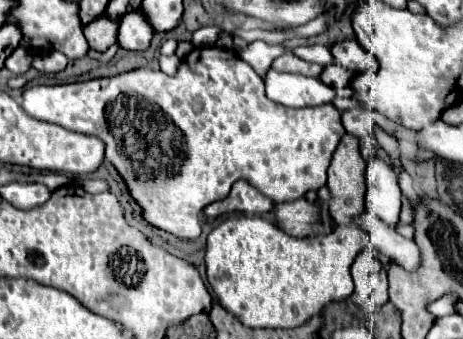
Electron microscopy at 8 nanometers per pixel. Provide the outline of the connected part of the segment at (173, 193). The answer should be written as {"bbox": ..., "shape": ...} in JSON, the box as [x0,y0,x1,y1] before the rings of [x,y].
{"bbox":[22,47,344,239],"shape":[[[196,47],[182,61],[180,71],[174,77],[170,77],[162,71],[154,71],[150,67],[138,67],[138,69],[132,69],[132,71],[126,71],[126,73],[120,73],[120,75],[98,77],[98,79],[90,79],[90,81],[78,81],[78,83],[66,83],[66,85],[34,85],[34,87],[24,89],[22,109],[28,115],[32,115],[34,119],[56,123],[56,125],[62,125],[64,129],[86,133],[86,135],[96,135],[98,139],[102,139],[108,147],[108,161],[120,171],[120,175],[124,177],[124,181],[130,187],[132,197],[142,205],[146,221],[160,227],[160,229],[164,229],[164,231],[168,231],[168,233],[184,237],[184,239],[196,239],[200,235],[202,209],[208,203],[224,199],[228,195],[230,187],[238,179],[250,181],[254,187],[258,187],[266,197],[274,199],[276,203],[296,201],[296,199],[304,197],[308,191],[318,191],[322,185],[326,185],[326,169],[330,165],[334,149],[338,147],[338,143],[344,135],[344,127],[342,127],[342,121],[340,121],[340,111],[332,103],[326,103],[326,105],[320,105],[320,107],[304,107],[304,109],[292,109],[292,107],[284,107],[280,103],[274,103],[266,97],[260,75],[244,59],[240,59],[238,53],[234,53],[232,49],[220,49],[220,47]]]}

